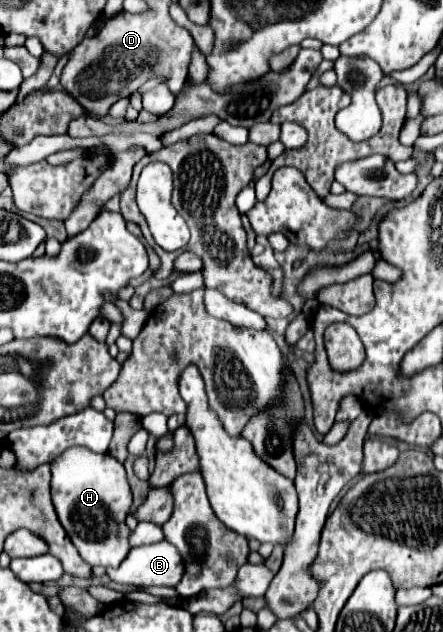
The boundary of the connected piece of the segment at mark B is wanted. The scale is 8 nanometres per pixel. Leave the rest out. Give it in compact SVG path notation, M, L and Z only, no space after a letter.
M156 542L130 548L126 560L118 568L108 568L108 576L118 584L148 588L170 586L176 588L184 576L180 552L170 542Z

